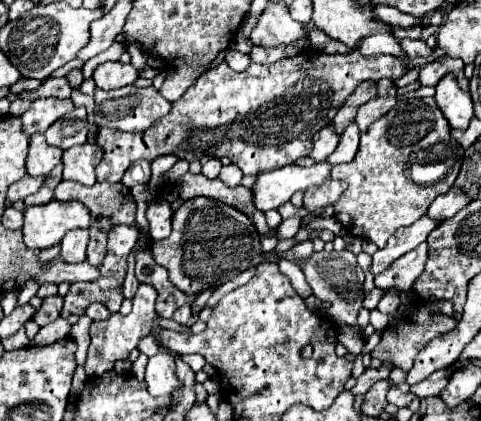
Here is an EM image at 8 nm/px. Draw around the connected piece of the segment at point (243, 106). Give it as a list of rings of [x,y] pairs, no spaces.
[[[434,48],[432,54],[416,56],[416,58],[398,58],[388,54],[364,56],[360,50],[352,50],[352,54],[324,54],[306,50],[306,54],[298,54],[292,58],[282,58],[274,64],[250,64],[248,70],[236,72],[226,62],[218,64],[216,68],[204,72],[180,100],[172,102],[172,110],[158,122],[154,122],[146,132],[114,132],[114,128],[100,128],[98,130],[98,146],[104,150],[102,162],[96,168],[98,182],[120,182],[124,172],[136,160],[156,160],[164,154],[176,154],[182,160],[200,160],[204,154],[222,158],[228,156],[232,164],[236,164],[244,174],[260,174],[266,170],[282,168],[286,164],[294,164],[300,156],[308,156],[310,138],[330,124],[334,112],[344,104],[346,96],[354,92],[354,88],[364,82],[372,80],[378,82],[380,78],[400,78],[412,68],[422,68],[438,58],[444,58],[446,50]]]

